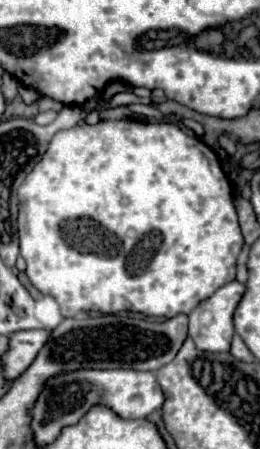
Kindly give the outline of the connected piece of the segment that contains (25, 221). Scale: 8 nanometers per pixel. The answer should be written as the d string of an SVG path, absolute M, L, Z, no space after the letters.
M100 120L94 126L82 124L70 130L60 130L42 160L34 166L34 170L26 176L22 186L18 188L20 214L18 214L18 236L20 236L20 254L26 260L26 274L36 290L42 294L54 296L62 308L66 318L76 316L78 312L140 312L146 316L166 316L172 318L176 314L190 314L196 304L220 286L236 278L236 258L242 250L242 234L238 226L238 214L232 204L230 182L220 166L218 156L204 142L188 136L174 124L166 122L138 122L138 120Z

